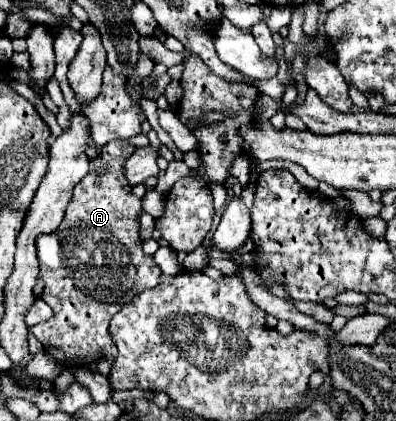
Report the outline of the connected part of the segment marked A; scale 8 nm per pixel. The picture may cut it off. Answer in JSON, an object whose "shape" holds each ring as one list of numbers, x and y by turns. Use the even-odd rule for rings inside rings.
{"shape":[[110,141,102,147,98,159,90,161,90,173,74,187,72,201,58,231,36,239,40,279,44,281,42,299,54,309,54,317,29,328,56,363,76,369,116,355,110,339,110,319,134,295,160,283,160,267,142,251,138,235,142,203,132,195,124,177,124,163,136,151,124,141],[104,169,104,173,96,173]]}

